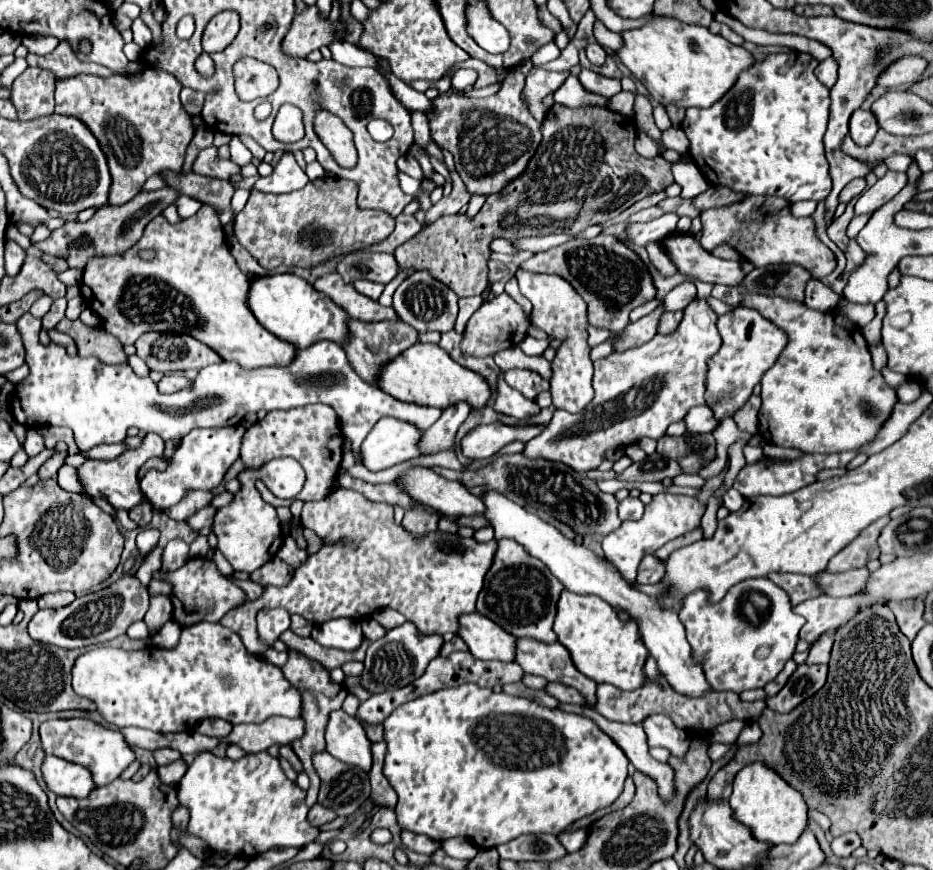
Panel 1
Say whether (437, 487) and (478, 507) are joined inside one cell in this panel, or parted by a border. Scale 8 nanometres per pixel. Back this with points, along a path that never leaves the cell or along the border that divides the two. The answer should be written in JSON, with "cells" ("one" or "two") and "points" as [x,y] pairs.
{"cells":"one","points":[[447,490]]}

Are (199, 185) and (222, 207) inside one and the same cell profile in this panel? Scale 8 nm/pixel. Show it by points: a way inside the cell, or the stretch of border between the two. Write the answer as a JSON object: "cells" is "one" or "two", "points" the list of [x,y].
{"cells":"one","points":[[207,199]]}

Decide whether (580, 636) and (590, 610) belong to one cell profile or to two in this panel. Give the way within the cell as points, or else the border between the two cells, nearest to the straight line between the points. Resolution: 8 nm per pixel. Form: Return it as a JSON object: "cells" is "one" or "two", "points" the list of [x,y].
{"cells":"one","points":[[580,628]]}

